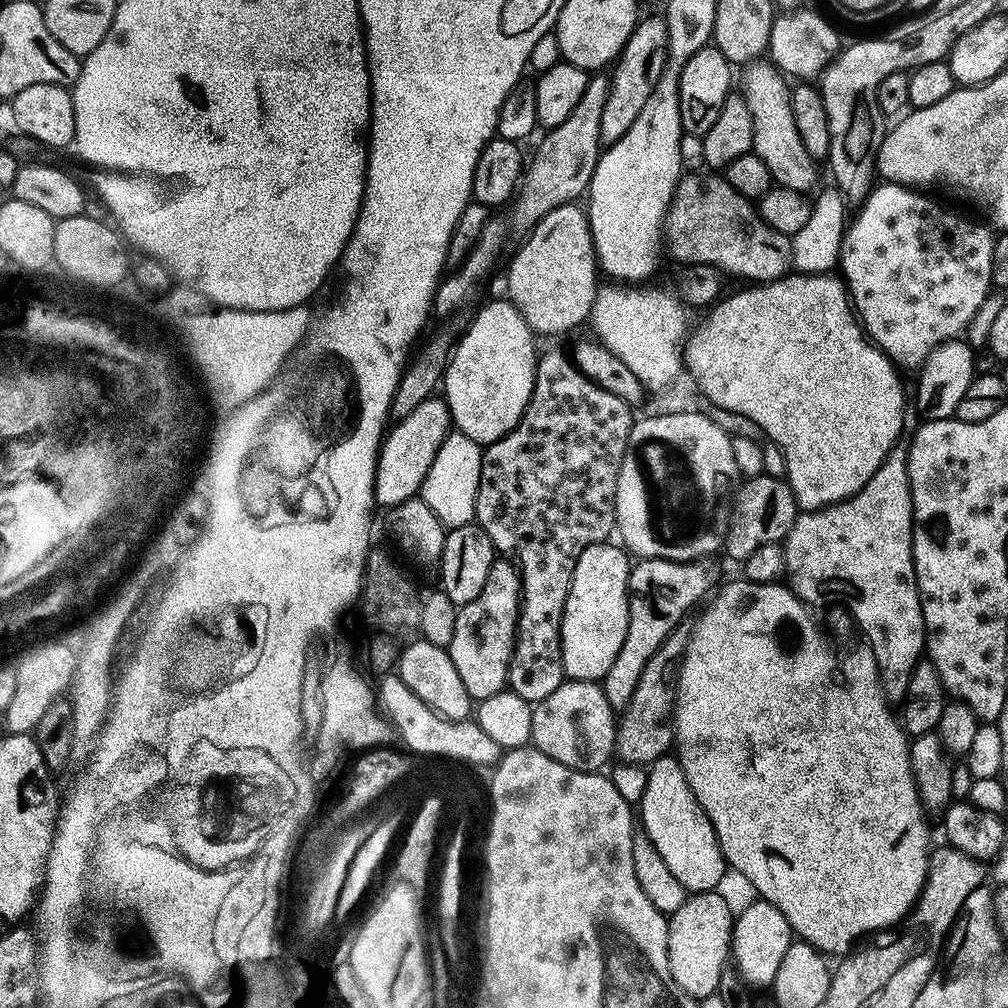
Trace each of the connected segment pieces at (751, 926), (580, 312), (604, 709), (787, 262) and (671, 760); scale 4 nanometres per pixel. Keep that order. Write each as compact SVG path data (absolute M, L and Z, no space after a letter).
M753 899L753 904L748 904L744 909L739 909L732 926L732 951L731 959L734 961L734 967L743 978L745 985L752 990L771 989L774 982L774 974L778 974L778 965L782 958L786 958L786 950L794 943L794 933L792 928L786 922L782 910L775 908L773 904L768 904L762 899Z
M561 206L550 210L550 214L539 217L533 223L524 245L516 252L512 265L508 268L507 299L520 311L522 318L532 327L533 333L544 336L560 336L580 323L587 321L592 314L592 307L598 295L598 265L596 247L592 245L592 231L588 228L588 214L582 207L568 208Z
M565 679L550 698L542 698L533 707L531 743L562 766L579 772L600 772L616 751L617 723L617 713L597 681Z
M705 168L677 171L668 181L664 204L666 215L663 243L667 255L669 252L674 259L681 260L681 265L709 264L719 268L721 273L728 275L729 272L732 276L741 276L744 282L755 282L757 285L782 280L793 271L792 237L770 227L761 218L759 211L728 185L721 173L708 172Z
M665 754L659 756L654 763L647 765L646 769L648 777L646 778L645 793L642 794L638 803L638 820L639 823L640 820L644 823L643 835L648 836L650 842L654 842L654 850L658 850L658 854L662 854L662 862L666 862L666 866L670 866L670 874L674 874L674 878L678 878L678 882L689 893L717 891L721 887L719 884L724 880L726 861L720 849L714 826L702 810L698 798L694 798L684 777L680 761L676 759L675 755Z

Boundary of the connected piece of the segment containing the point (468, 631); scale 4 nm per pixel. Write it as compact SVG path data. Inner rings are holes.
M498 558L492 563L490 578L482 586L482 594L474 602L459 605L454 622L454 638L447 646L462 686L479 702L490 698L505 687L512 646L516 642L516 617L520 607L520 578L507 559Z

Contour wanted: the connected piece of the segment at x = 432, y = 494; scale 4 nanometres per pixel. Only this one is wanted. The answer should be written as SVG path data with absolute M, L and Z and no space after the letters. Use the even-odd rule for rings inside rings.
M452 430L442 442L434 462L420 487L419 495L424 505L444 525L445 529L473 523L478 498L478 482L482 474L482 448L466 434Z

